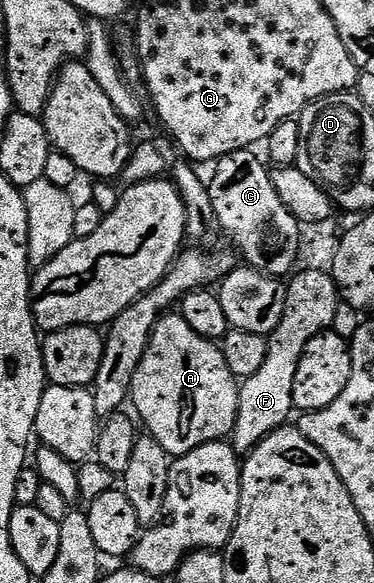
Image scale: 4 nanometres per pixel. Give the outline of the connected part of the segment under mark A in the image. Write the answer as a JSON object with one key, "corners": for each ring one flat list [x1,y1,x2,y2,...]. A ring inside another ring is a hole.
{"corners":[[166,314,158,320,157,325,153,327,153,335,149,337,149,345,141,359,141,365,137,367,137,376,133,380,133,391,131,393,132,403,137,403,136,415,141,415,140,423,146,424,148,435,159,442,159,446,163,446,163,450,167,450,170,458,185,456,191,450,195,450,204,444,212,444,215,440,225,440,232,433,233,427,237,424,237,415,239,414,239,404,241,402,241,390,239,387,238,377,234,376,232,370,229,369,225,361,225,353,214,341,203,338,191,330,191,326,179,314]]}

